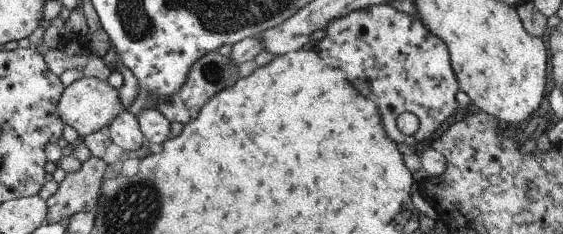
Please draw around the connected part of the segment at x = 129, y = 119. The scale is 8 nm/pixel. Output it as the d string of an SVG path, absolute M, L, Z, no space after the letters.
M124 109L119 112L108 125L110 142L122 148L124 152L137 150L144 141L144 136L138 127L138 122L133 114Z

